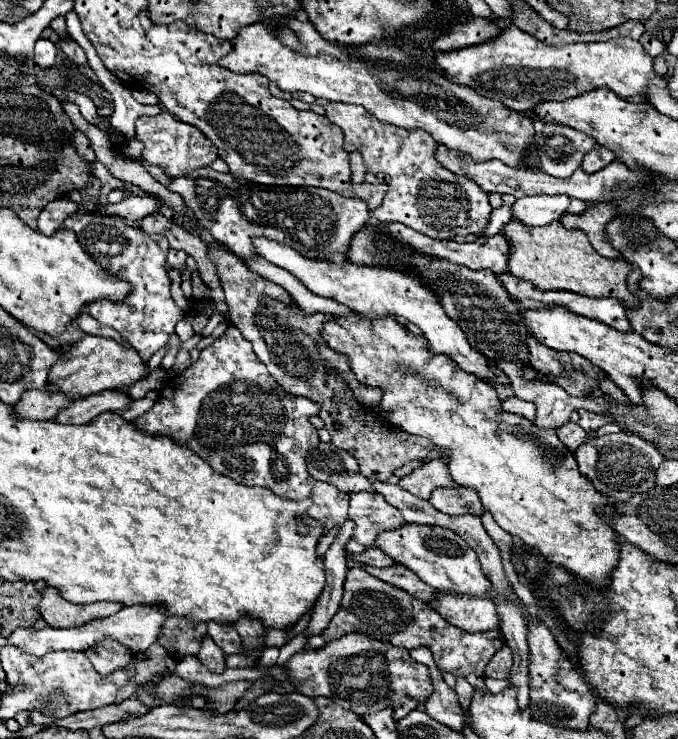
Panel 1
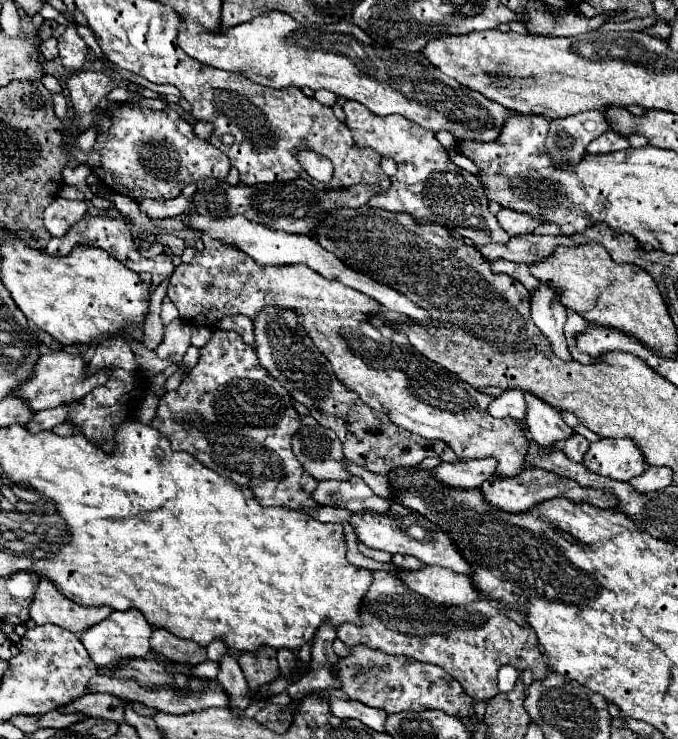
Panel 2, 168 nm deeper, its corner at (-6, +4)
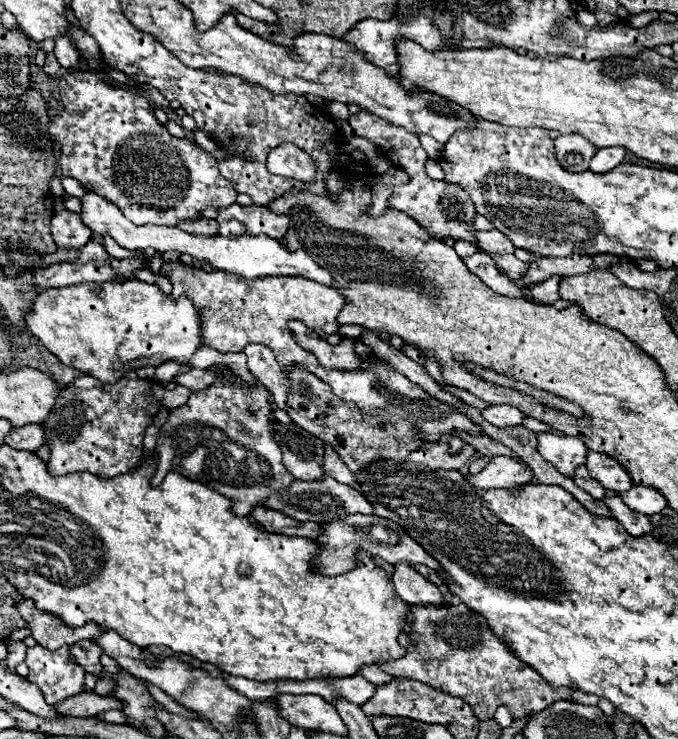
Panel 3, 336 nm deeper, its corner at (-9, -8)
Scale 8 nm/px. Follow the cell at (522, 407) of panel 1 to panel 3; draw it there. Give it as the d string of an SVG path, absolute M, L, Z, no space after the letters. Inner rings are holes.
M495 404L487 406L483 412L483 420L491 422L497 428L507 428L507 426L521 426L523 424L523 412L519 408L509 406L509 404Z

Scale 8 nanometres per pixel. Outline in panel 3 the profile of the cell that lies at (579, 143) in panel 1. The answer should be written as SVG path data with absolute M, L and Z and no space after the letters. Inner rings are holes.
M563 134L555 140L555 152L557 152L559 164L565 170L585 172L597 148L593 142L589 142L581 134Z

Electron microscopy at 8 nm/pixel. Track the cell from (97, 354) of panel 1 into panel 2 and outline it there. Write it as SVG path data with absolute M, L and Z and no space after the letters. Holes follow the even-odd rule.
M66 350L46 352L38 358L36 368L34 368L32 376L28 378L28 382L20 384L20 388L16 388L16 392L12 392L12 394L26 400L30 404L32 412L56 408L56 406L68 404L70 400L84 398L88 392L92 392L96 386L100 386L100 384L104 384L104 380L108 380L106 370L100 370L98 374L94 374L90 378L84 378L84 372L86 372L86 362L82 360L80 354L70 354Z

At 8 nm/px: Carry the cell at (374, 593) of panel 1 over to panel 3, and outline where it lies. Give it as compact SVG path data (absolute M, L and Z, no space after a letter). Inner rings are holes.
M461 602L441 608L409 606L407 620L411 620L411 632L399 636L405 656L387 660L379 664L379 668L391 676L419 680L463 698L473 706L479 720L491 718L501 704L509 706L513 718L525 718L531 712L547 708L555 700L571 700L573 696L571 688L551 688L537 670L515 656L505 640L493 634L479 612L473 612Z

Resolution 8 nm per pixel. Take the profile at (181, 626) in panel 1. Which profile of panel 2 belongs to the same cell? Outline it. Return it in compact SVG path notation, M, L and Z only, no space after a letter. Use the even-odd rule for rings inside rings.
M158 628L152 632L150 646L152 646L152 652L162 654L172 662L186 662L186 664L206 662L206 648L198 646L192 640L182 640L164 628Z

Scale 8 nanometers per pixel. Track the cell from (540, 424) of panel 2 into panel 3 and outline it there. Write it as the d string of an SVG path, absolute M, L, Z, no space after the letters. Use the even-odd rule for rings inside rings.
M537 432L537 450L539 454L551 462L561 474L573 476L573 470L583 464L583 458L587 458L587 446L579 438L559 436L551 432Z

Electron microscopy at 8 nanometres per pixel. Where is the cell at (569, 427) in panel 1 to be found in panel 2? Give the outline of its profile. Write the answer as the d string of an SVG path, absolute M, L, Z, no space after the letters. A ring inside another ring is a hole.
M574 434L572 438L568 438L568 440L564 442L562 450L564 450L564 454L566 454L572 462L582 462L582 458L584 458L588 446L590 446L590 442L588 442L584 436Z

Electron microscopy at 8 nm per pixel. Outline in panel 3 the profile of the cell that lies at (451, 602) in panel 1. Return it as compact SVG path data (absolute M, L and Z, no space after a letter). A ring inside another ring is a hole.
M397 564L393 574L395 592L401 596L403 602L415 604L415 606L445 606L445 598L441 590L429 582L425 576L415 572L411 564Z

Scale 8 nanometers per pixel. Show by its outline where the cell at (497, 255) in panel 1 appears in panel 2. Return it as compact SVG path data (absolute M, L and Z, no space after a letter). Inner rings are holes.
M516 236L510 238L510 242L504 244L488 244L478 248L486 260L504 258L518 264L536 264L544 258L548 258L558 246L576 246L568 236Z

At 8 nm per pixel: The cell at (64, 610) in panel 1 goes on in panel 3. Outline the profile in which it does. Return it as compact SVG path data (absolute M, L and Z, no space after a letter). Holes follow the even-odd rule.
M21 600L17 604L17 610L21 612L21 616L25 618L31 636L45 648L49 650L57 650L63 644L75 644L79 640L93 640L97 636L103 634L103 628L95 622L87 622L81 628L71 628L67 626L59 616L49 614L49 612L41 612L33 600Z

